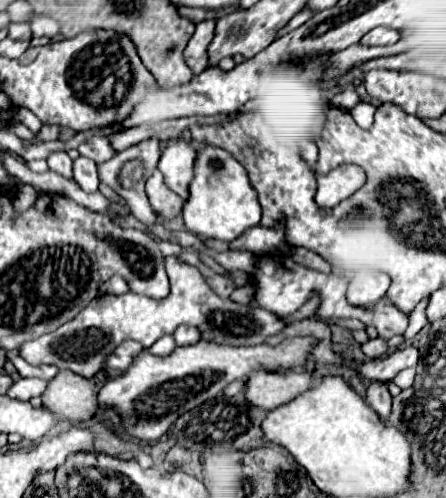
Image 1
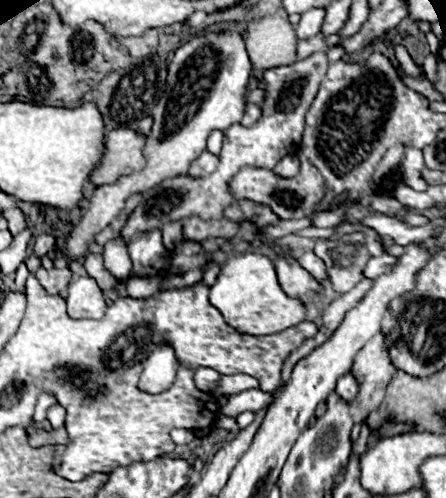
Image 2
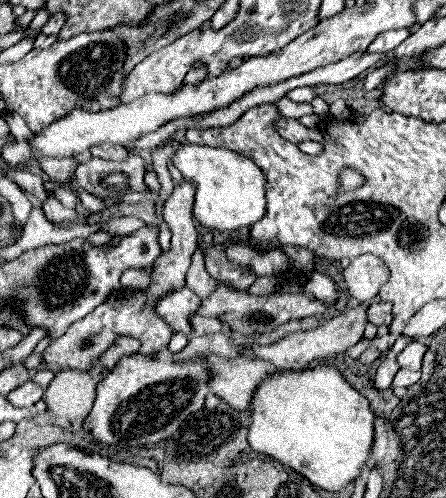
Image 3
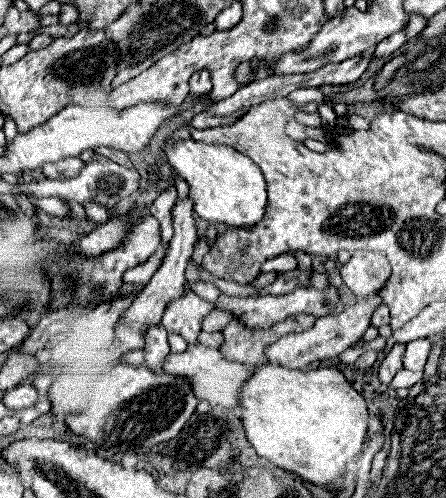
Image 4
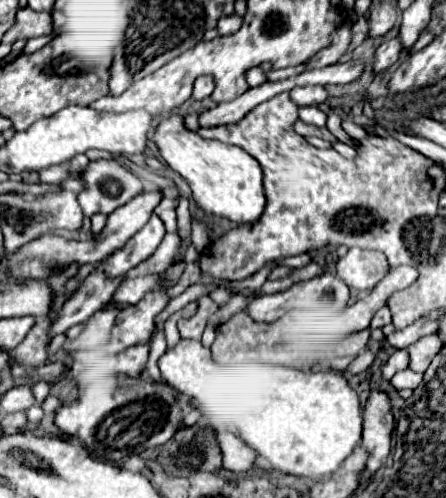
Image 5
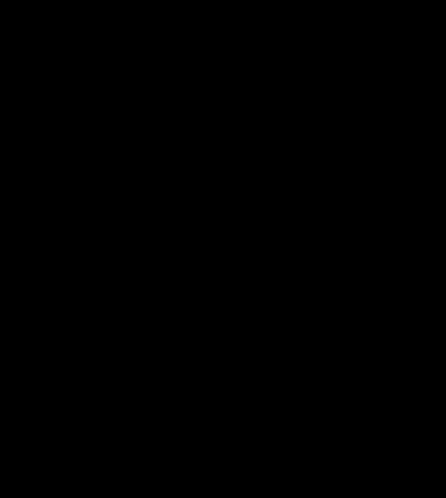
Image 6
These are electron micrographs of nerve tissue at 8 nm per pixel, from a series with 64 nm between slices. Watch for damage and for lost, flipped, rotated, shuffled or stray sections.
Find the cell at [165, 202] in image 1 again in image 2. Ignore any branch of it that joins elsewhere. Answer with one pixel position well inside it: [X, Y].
[310, 263]

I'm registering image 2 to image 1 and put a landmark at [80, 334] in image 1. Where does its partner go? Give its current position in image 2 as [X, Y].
[297, 100]

